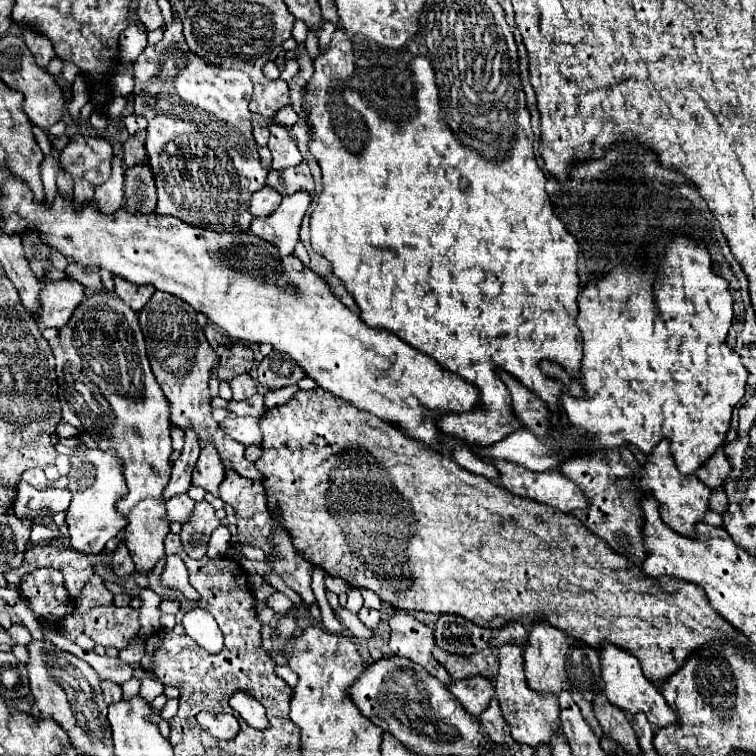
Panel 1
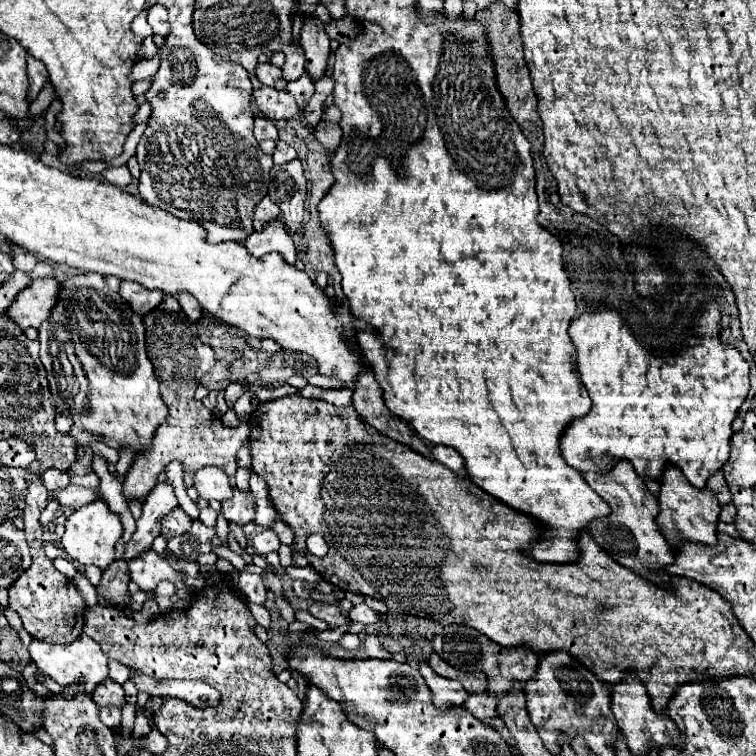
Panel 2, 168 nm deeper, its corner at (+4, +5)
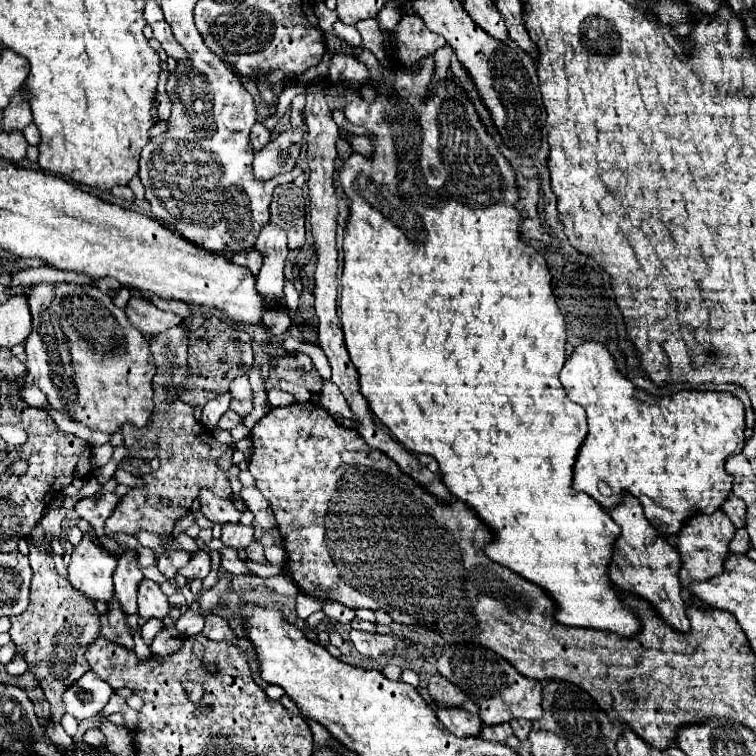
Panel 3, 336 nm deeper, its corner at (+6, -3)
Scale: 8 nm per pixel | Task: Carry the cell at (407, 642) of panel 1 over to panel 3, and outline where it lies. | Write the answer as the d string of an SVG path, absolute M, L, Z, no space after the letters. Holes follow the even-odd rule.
M436 707L436 717L444 723L444 727L456 737L480 737L482 721L478 715L468 713L464 709L442 709Z

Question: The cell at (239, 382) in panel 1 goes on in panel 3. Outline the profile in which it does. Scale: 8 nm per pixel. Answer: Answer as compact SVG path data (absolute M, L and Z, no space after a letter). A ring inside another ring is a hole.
M228 409L224 415L222 415L222 419L218 421L218 429L224 429L224 431L230 431L232 427L236 427L240 423L240 415L238 413L234 413L232 409Z

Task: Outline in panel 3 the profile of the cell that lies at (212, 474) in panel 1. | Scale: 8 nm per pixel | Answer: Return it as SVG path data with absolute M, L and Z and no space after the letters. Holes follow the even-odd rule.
M200 491L200 505L202 505L202 513L208 521L218 523L218 525L226 525L226 523L238 523L240 521L240 511L236 509L236 505L232 503L232 499L222 499L216 497L212 491Z

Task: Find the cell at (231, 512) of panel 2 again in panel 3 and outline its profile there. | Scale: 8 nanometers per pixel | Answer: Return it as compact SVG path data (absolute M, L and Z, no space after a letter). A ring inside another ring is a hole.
M242 523L224 525L220 539L222 539L222 543L226 547L232 547L232 549L240 551L240 549L246 549L254 541L254 529L252 527L246 527Z

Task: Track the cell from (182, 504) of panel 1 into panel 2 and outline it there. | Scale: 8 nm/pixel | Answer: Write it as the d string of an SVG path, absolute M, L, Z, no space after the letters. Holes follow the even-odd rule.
M178 505L176 509L172 509L166 517L164 517L164 523L162 523L162 535L168 539L168 537L174 537L174 535L180 535L180 533L186 533L190 529L192 521L190 517L182 511L182 507Z

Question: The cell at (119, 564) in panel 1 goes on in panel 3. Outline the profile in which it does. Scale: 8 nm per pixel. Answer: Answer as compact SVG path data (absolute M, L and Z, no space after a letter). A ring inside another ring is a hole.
M116 601L110 603L110 613L102 615L100 623L102 623L102 637L106 641L112 641L112 643L122 645L122 647L128 647L128 651L134 649L134 637L128 631L126 615L122 613L122 609L120 609L120 605Z

